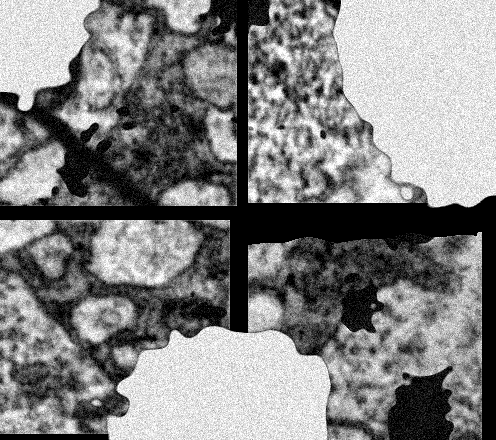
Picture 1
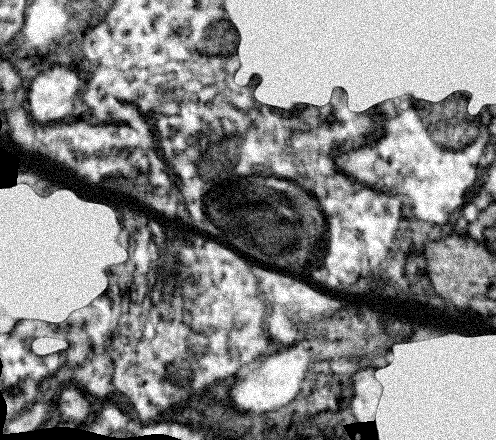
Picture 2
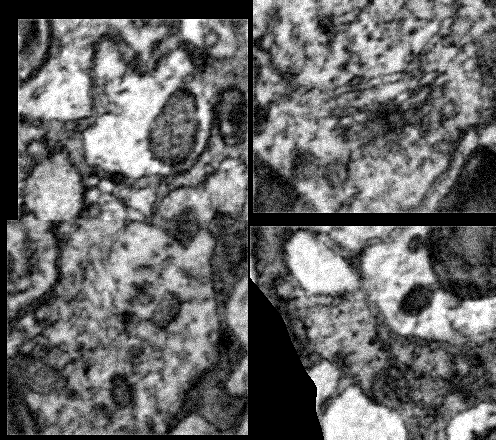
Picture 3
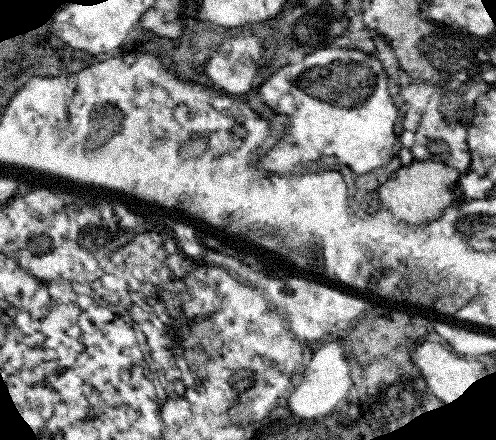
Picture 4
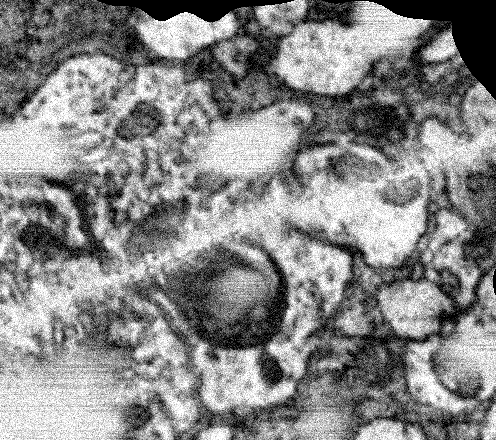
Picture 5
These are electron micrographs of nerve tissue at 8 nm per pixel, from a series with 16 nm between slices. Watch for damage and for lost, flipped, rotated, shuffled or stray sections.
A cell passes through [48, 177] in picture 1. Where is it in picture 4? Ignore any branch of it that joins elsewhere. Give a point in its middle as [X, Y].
[327, 380]

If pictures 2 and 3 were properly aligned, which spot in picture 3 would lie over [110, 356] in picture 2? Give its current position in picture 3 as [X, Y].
[294, 95]

